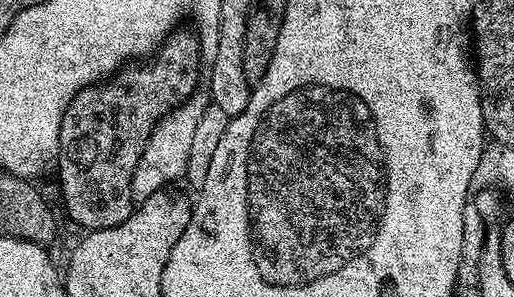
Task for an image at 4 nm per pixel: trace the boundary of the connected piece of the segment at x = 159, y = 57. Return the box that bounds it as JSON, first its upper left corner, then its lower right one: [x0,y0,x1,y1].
[55,29,203,232]

